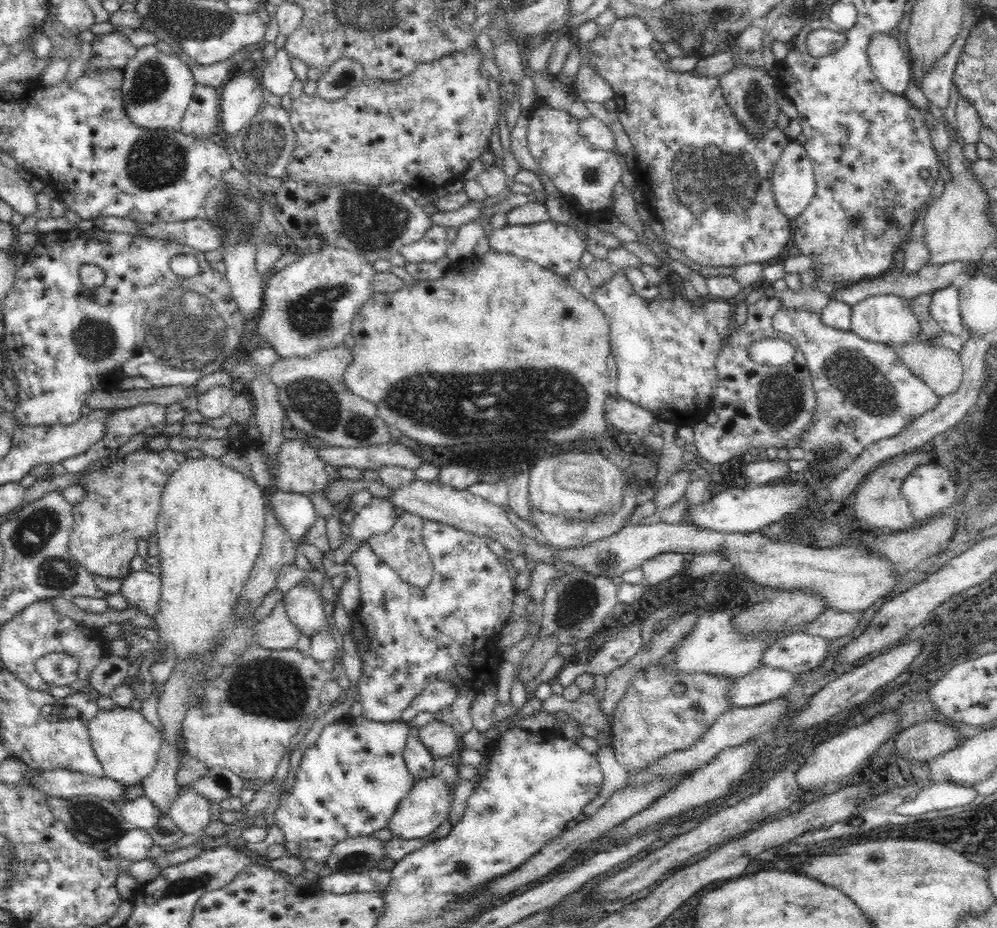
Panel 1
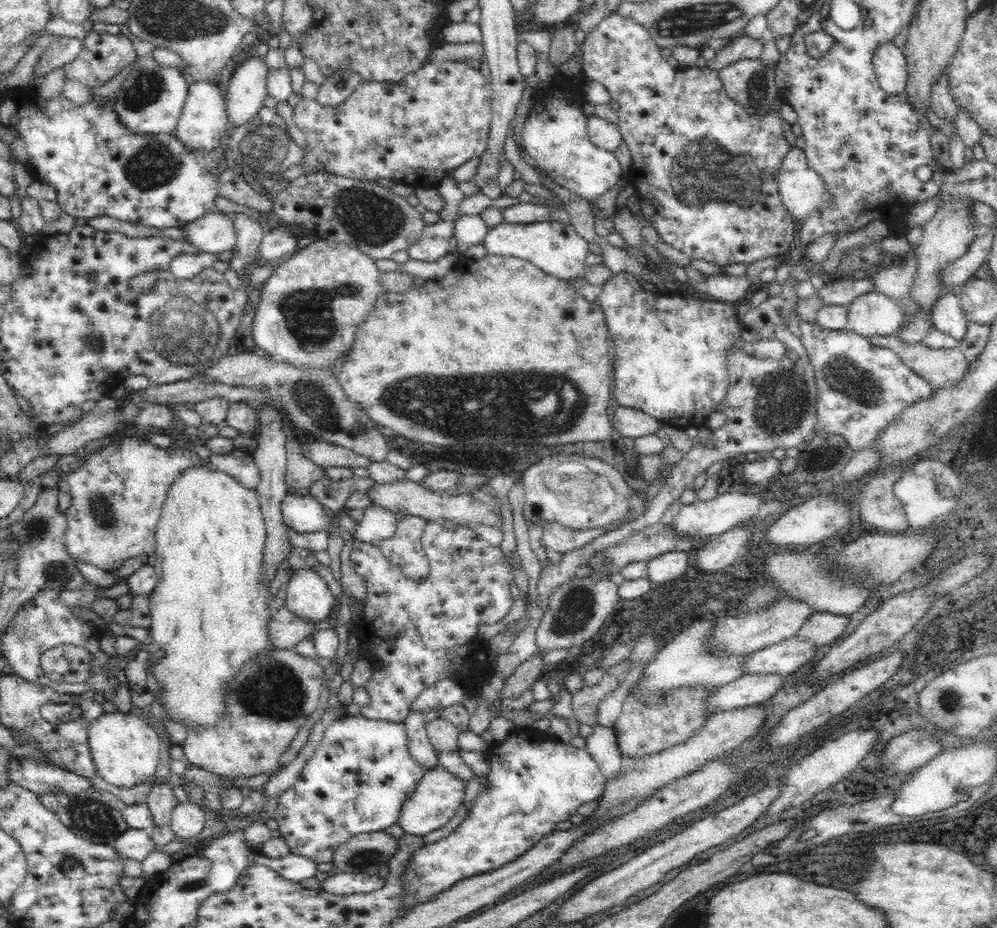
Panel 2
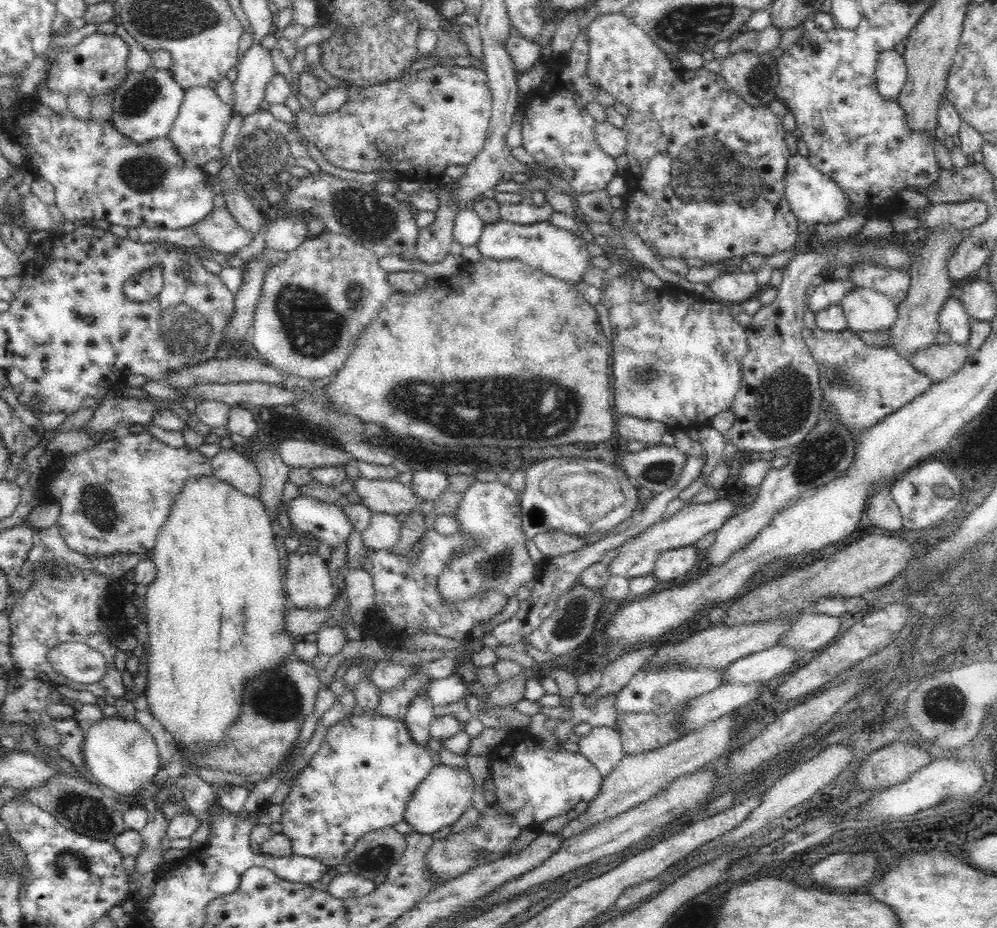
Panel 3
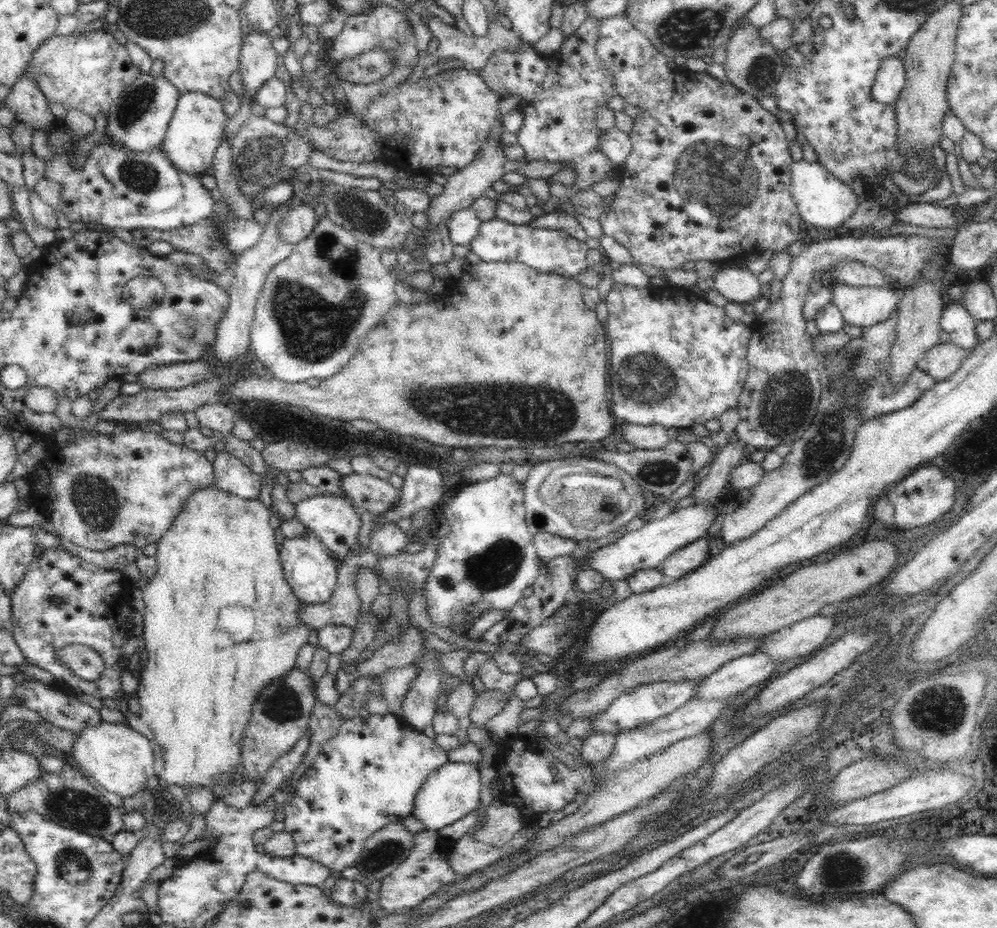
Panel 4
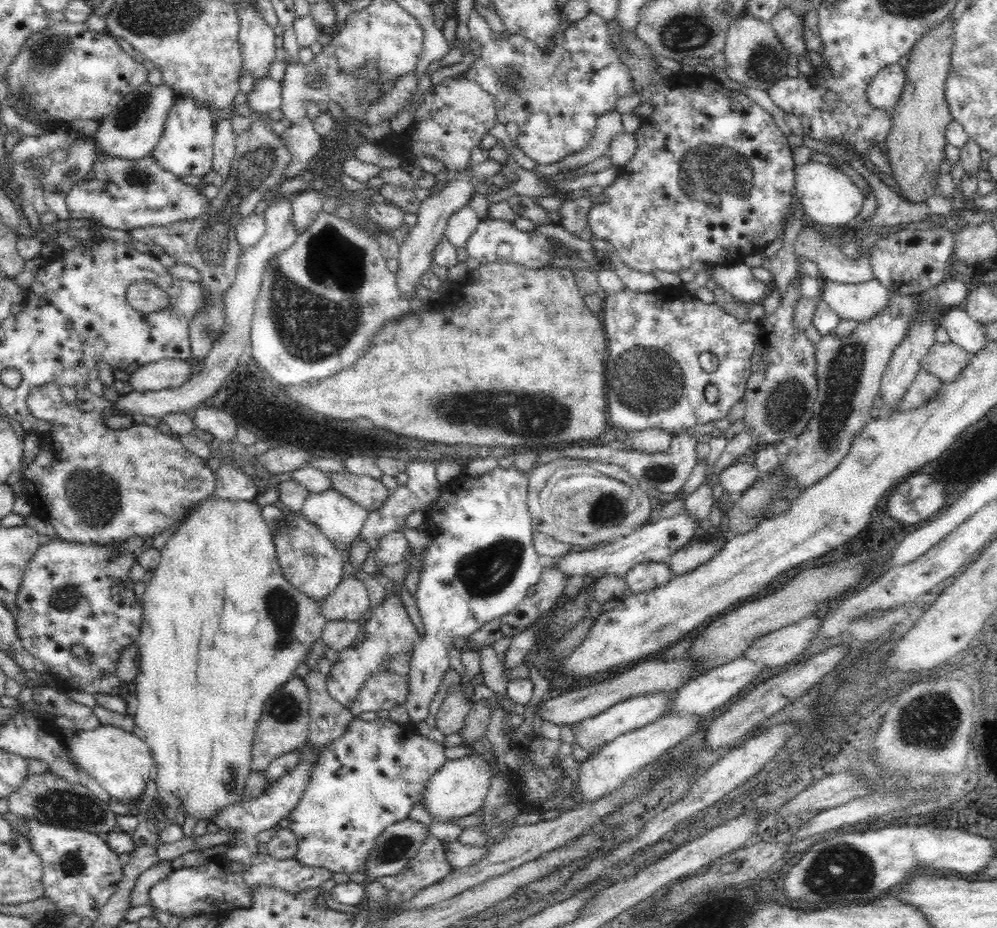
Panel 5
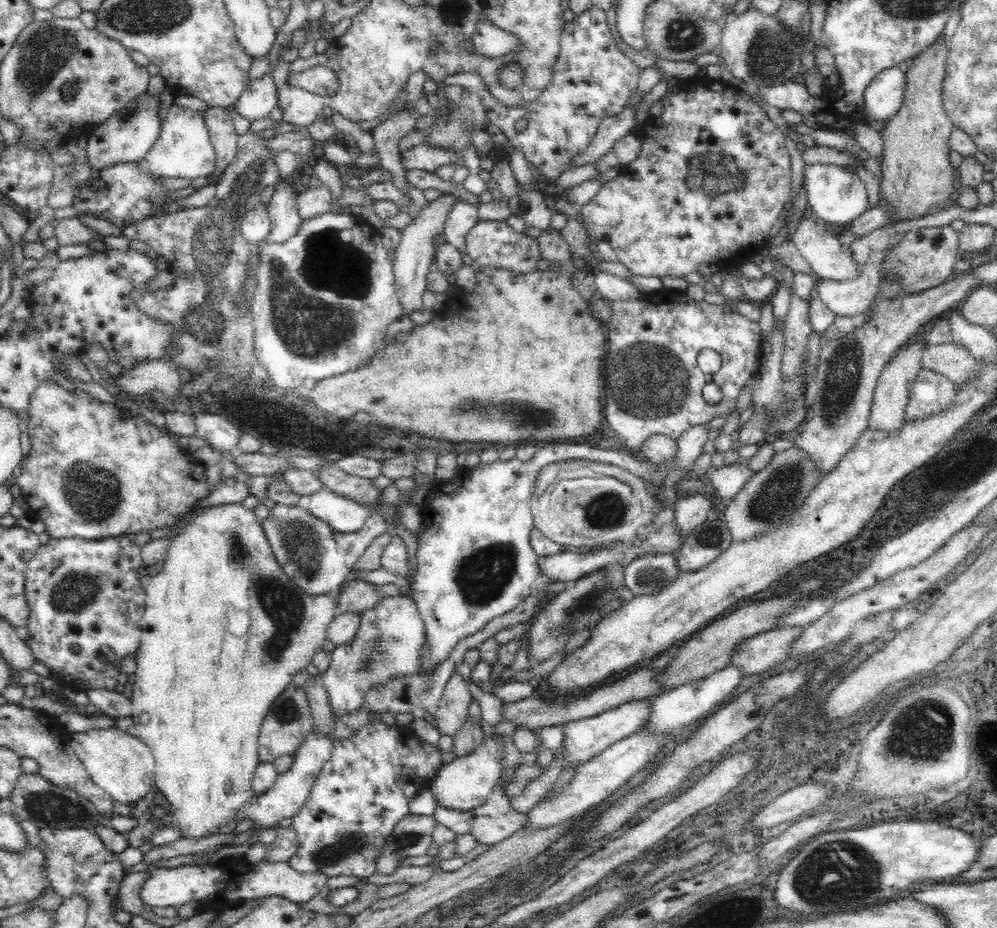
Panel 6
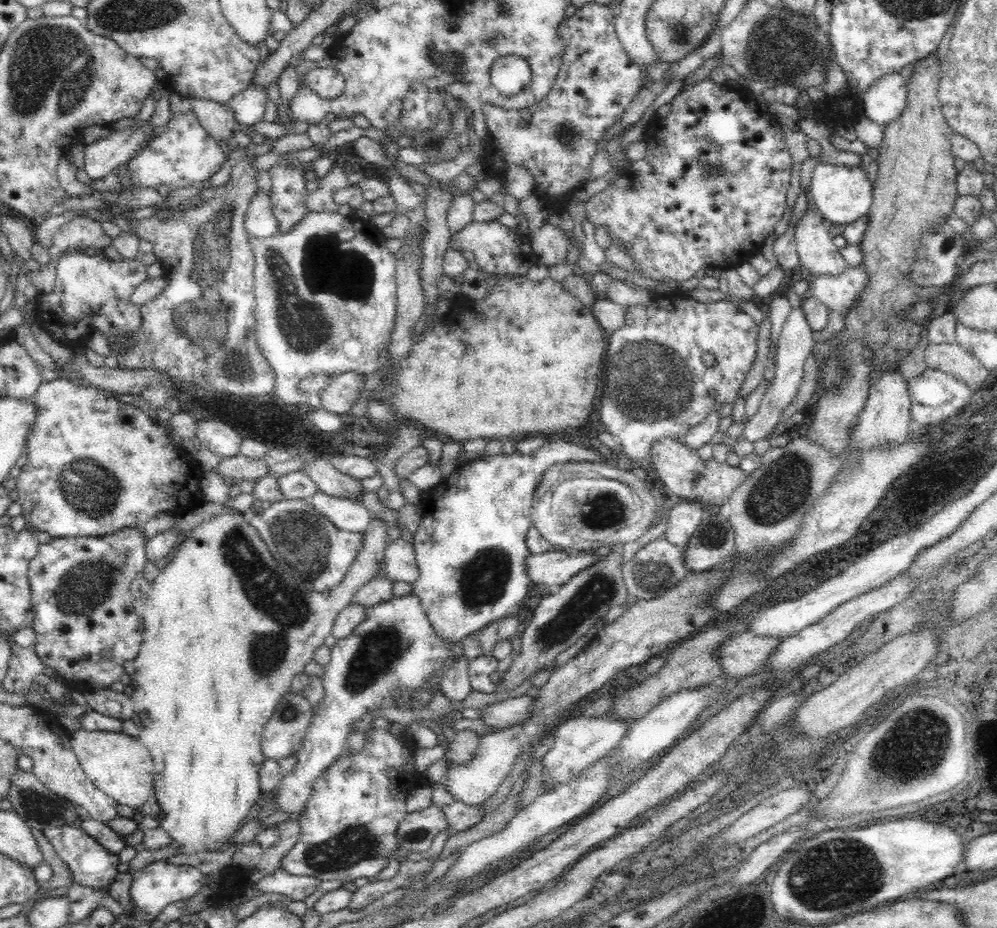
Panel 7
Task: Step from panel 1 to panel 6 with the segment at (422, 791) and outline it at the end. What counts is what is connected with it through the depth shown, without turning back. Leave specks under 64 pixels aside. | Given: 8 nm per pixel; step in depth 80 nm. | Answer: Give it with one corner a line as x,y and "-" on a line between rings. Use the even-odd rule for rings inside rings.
485,736
482,744
475,748
468,756
455,758
448,762
438,774
429,781
428,786
434,793
435,800
448,809
462,811
481,806
488,800
494,787
506,769
504,741
505,736

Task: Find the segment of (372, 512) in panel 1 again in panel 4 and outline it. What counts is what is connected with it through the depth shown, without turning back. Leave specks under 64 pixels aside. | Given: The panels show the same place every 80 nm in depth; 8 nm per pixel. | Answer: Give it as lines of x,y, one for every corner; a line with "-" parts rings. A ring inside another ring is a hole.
386,523
370,534
370,550
378,557
396,558
408,551
409,543
407,533
394,523

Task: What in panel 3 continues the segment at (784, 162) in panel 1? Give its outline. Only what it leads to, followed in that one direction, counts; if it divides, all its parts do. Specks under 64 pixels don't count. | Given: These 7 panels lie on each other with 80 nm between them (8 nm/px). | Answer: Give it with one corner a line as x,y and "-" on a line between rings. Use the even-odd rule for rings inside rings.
797,153
788,159
785,174
785,195
798,220
808,224
836,224
849,214
850,201
845,192
829,176
810,164
809,159

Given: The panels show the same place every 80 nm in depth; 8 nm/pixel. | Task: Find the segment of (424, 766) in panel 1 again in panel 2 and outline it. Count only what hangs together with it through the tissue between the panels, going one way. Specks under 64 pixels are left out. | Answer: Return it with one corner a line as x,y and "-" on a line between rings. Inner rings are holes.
410,710
403,720
407,730
408,748
412,758
425,768
432,769
439,764
436,757
436,750
430,742
427,733
427,720
424,712

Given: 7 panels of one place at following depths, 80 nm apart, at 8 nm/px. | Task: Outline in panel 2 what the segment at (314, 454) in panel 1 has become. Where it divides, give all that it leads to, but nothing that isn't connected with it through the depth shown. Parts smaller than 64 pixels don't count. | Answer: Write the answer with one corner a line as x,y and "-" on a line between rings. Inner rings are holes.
287,441
286,487
308,489
316,480
325,478
324,469
319,468
300,453
300,442

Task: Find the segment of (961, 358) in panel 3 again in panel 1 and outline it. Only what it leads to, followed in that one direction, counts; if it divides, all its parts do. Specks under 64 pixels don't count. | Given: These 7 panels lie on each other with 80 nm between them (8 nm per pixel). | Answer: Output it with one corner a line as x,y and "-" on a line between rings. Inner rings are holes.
921,342
888,345
898,354
899,360
920,380
923,380
938,397
952,394
963,381
964,363
959,353
949,348
930,347

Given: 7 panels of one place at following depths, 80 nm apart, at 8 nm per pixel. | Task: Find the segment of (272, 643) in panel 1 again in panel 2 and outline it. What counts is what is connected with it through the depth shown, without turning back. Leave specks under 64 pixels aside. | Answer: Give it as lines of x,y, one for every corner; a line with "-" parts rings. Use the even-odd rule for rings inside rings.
281,607
274,612
272,624
268,625
269,636
275,648
293,649
293,647
304,640
308,634
316,632
316,621
300,618
288,607

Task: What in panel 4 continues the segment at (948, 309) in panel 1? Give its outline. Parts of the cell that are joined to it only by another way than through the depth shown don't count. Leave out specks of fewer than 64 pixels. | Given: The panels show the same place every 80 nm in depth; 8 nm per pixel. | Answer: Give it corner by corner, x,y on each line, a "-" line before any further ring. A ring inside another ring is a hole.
952,301
943,308
939,326
949,335
951,343
962,349
971,352
980,344
975,318
958,301

